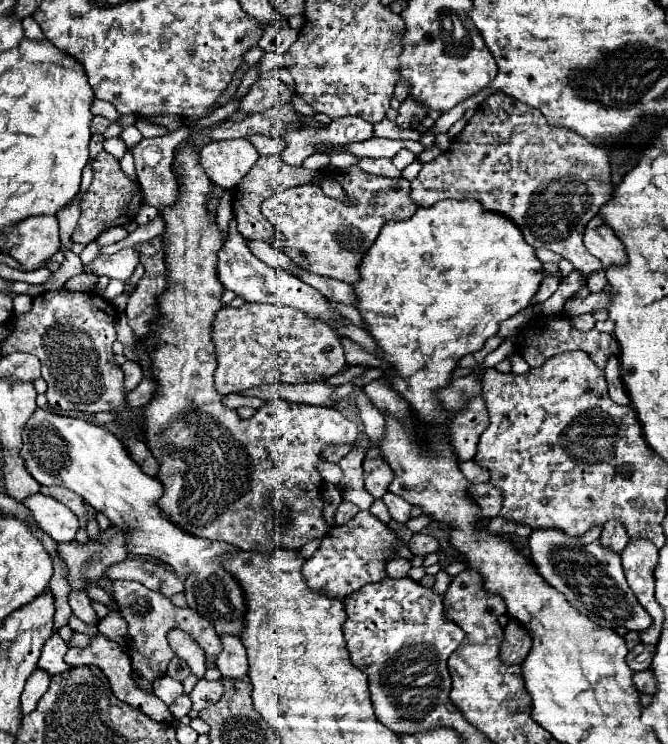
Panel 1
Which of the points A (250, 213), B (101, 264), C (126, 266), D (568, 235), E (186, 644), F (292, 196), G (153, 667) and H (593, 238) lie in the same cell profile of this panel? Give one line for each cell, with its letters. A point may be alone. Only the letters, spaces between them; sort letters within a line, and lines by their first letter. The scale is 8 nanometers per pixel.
A
B C
D
E
F
G
H

